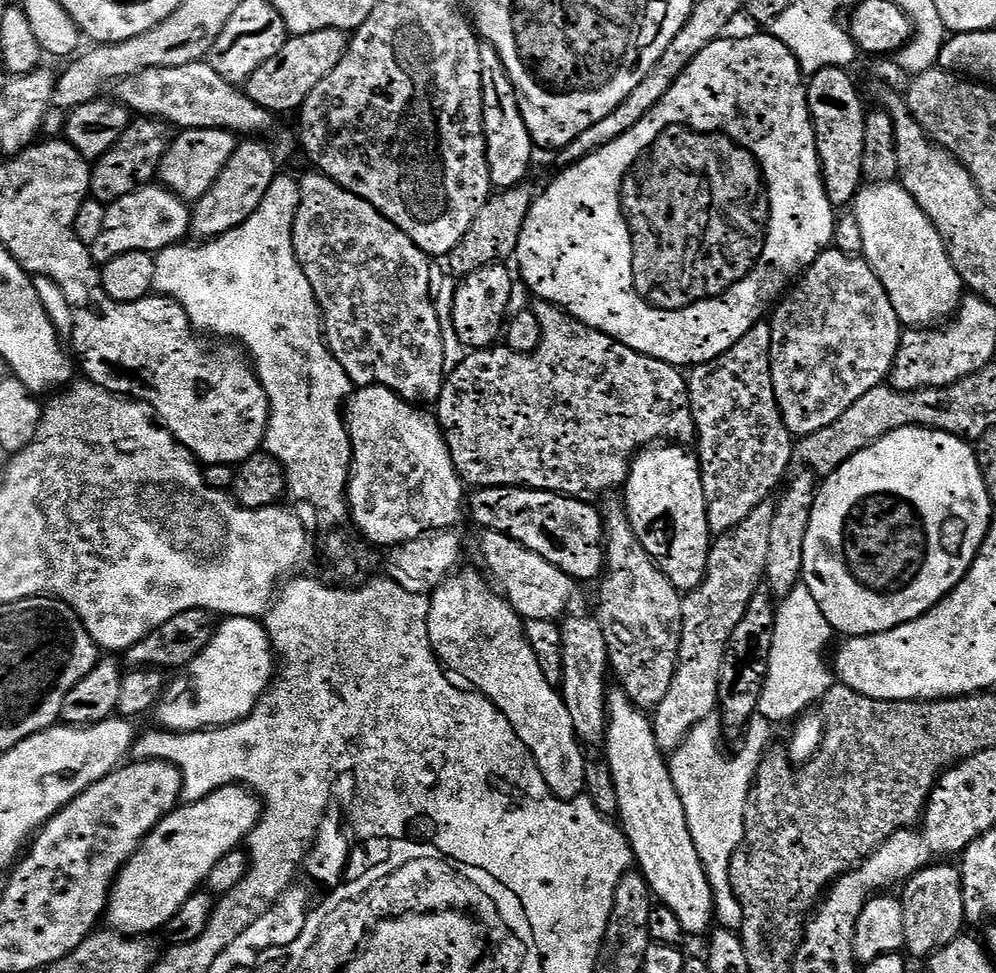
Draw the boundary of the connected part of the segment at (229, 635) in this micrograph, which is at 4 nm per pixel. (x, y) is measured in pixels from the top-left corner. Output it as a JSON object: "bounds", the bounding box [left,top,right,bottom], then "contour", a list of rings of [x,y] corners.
{"bounds":[155,616,274,733],"contour":[[[229,616],[219,625],[206,650],[190,662],[176,681],[167,685],[155,709],[159,727],[172,733],[224,730],[247,719],[265,699],[264,691],[272,680],[274,649],[268,629],[251,616]]]}

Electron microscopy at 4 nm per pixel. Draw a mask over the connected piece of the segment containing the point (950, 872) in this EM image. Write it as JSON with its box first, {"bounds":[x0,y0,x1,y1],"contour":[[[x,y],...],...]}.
{"bounds":[903,862,966,957],"contour":[[[933,862],[927,868],[913,874],[903,885],[904,943],[907,951],[916,956],[931,957],[946,948],[961,935],[960,927],[966,924],[964,891],[960,881],[960,869],[948,862]]]}

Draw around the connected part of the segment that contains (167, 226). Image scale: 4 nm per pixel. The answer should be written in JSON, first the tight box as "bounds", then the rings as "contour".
{"bounds":[91,182,193,265],"contour":[[[153,182],[134,190],[134,194],[126,194],[126,198],[118,198],[114,203],[107,205],[104,210],[104,221],[102,222],[102,234],[94,238],[91,244],[91,256],[97,265],[109,264],[114,258],[127,252],[150,252],[158,253],[163,248],[170,248],[173,244],[179,244],[185,239],[184,236],[192,228],[193,209],[183,200],[181,196],[175,196],[170,189]]]}

